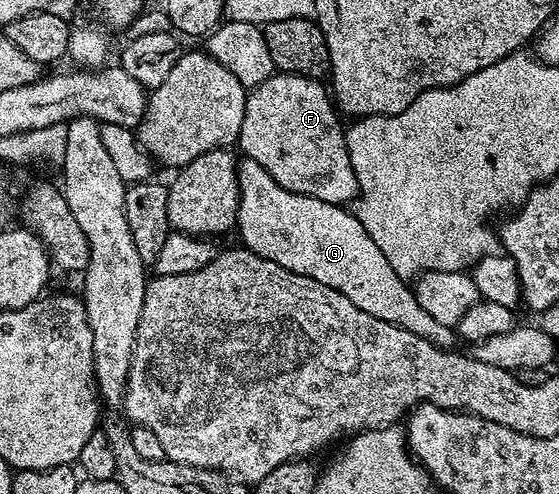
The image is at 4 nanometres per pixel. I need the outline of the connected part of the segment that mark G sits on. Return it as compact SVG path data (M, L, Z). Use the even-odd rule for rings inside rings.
M240 160L238 167L237 234L243 240L240 241L242 248L261 259L277 263L277 267L285 267L285 271L317 279L317 283L325 283L325 287L341 291L353 307L361 307L361 311L365 311L365 315L373 315L373 319L385 319L385 323L413 331L442 349L454 346L456 330L445 323L437 323L437 319L417 303L414 288L399 277L393 267L389 267L389 259L381 255L381 247L373 243L369 231L365 231L352 210L350 213L350 208L285 191L277 179L273 179L273 175L269 175L269 171L256 161Z

